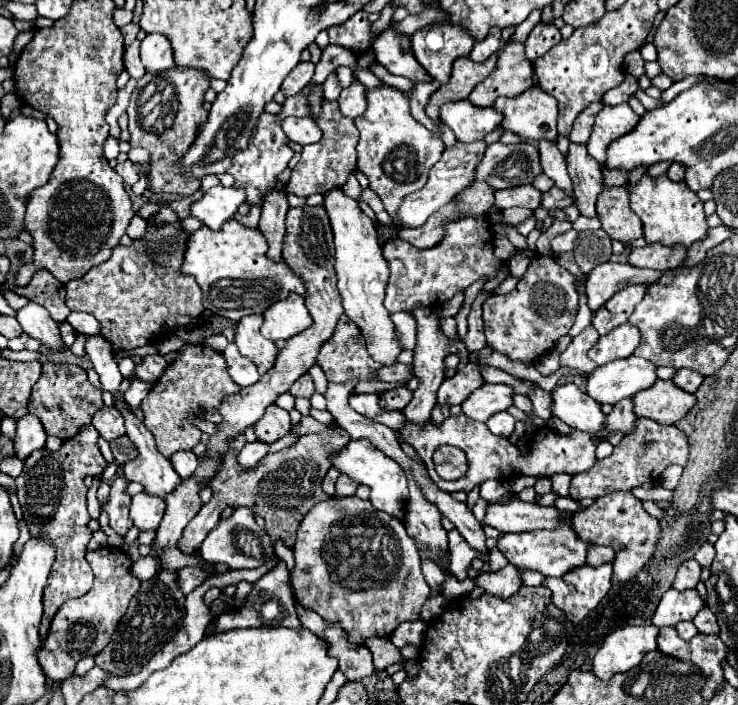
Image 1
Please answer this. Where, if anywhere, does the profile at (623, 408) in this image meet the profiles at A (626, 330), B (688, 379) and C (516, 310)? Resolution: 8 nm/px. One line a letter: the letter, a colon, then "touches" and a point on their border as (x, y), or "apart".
A: apart
B: apart
C: apart

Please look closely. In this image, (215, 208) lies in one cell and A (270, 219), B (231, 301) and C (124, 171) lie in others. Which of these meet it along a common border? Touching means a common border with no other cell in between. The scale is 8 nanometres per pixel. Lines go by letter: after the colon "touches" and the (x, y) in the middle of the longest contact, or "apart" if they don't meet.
A: apart
B: touches (218, 228)
C: apart

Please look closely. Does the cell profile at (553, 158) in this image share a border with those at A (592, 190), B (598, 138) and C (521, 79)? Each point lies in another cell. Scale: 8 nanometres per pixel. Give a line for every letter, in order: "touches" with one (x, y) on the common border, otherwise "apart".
A: touches (571, 178)
B: apart
C: apart

